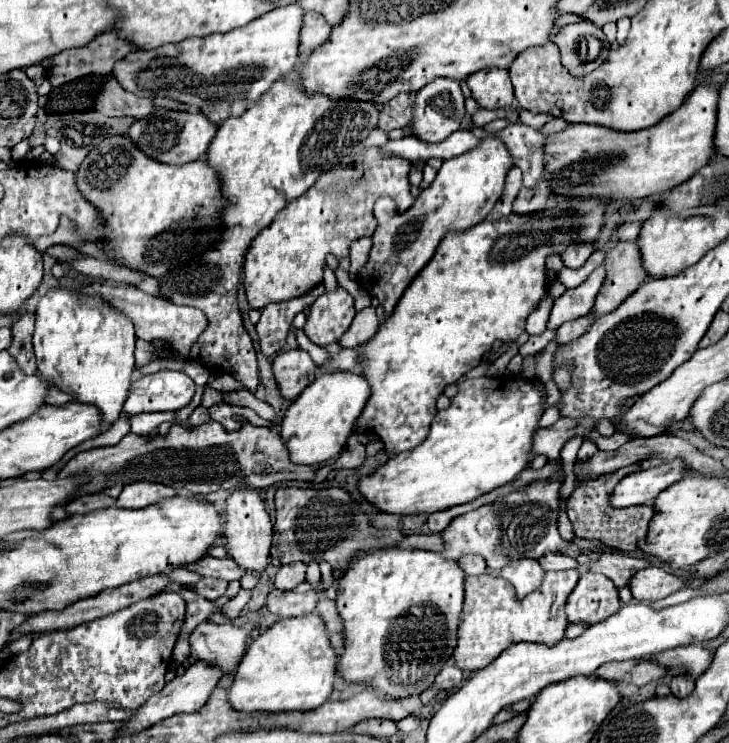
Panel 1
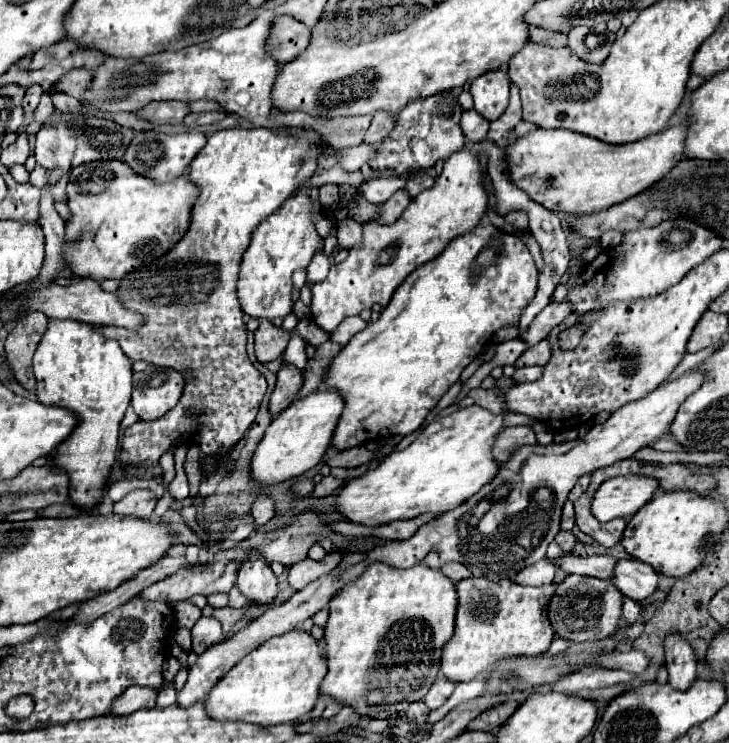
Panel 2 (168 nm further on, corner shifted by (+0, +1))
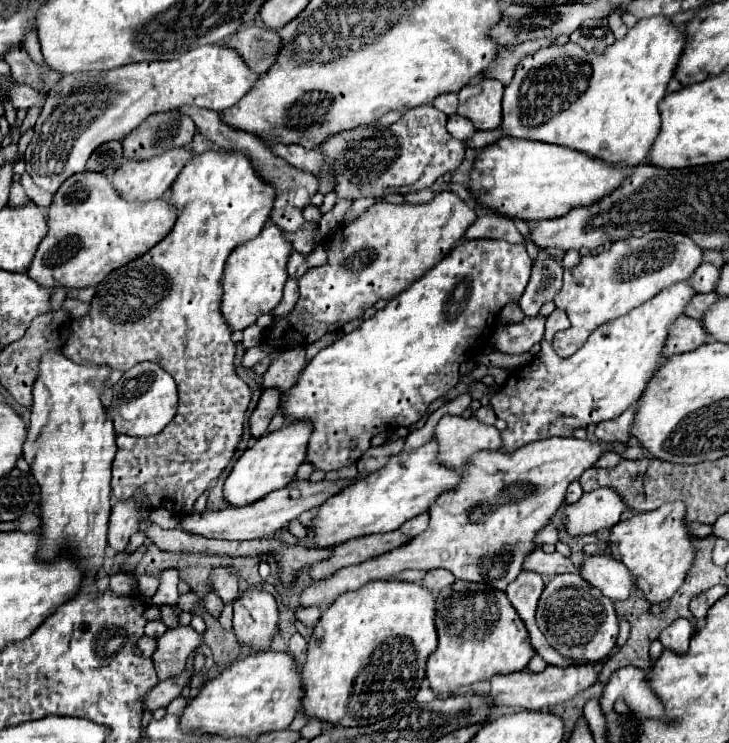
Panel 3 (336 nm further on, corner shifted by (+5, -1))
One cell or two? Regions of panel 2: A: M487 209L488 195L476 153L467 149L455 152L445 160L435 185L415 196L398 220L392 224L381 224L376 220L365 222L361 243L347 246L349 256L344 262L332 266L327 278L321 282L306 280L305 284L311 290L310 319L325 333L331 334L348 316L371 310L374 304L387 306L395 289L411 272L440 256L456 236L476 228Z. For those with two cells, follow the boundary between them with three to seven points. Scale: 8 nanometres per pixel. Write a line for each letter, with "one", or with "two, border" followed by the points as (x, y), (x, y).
A: one

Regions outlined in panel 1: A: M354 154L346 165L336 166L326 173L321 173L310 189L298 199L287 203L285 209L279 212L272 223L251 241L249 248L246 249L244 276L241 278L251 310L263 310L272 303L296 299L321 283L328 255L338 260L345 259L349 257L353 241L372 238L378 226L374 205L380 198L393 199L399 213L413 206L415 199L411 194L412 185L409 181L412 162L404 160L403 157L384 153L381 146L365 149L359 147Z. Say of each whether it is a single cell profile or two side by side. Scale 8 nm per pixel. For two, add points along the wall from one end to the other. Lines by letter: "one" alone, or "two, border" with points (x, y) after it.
A: one

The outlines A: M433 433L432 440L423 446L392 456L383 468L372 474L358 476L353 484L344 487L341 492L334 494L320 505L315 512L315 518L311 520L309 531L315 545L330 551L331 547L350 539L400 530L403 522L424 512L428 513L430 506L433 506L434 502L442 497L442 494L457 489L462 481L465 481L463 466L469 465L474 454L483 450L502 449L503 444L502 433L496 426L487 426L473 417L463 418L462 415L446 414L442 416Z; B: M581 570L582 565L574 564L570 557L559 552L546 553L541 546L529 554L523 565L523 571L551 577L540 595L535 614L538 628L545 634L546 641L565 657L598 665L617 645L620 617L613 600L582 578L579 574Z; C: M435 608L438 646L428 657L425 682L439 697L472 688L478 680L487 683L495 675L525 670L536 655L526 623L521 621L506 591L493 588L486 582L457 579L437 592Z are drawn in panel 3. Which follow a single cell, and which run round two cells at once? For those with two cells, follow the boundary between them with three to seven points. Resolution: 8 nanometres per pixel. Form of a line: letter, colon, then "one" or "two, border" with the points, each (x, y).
A: two, border (433, 436), (438, 444), (438, 458), (442, 462), (462, 469)
B: two, border (578, 573), (560, 573), (551, 577)
C: one

